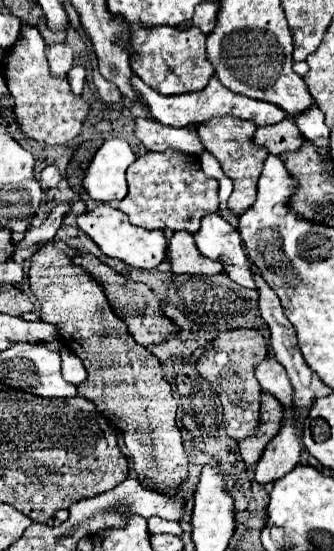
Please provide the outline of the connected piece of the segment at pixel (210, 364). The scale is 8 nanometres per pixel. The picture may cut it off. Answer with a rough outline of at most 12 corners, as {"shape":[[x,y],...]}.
{"shape":[[226,330],[198,360],[218,390],[226,434],[260,424],[256,364],[270,348],[258,330]]}

